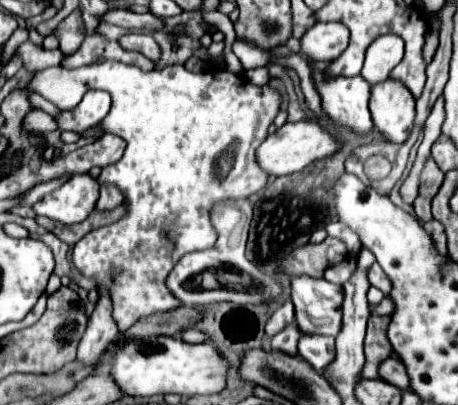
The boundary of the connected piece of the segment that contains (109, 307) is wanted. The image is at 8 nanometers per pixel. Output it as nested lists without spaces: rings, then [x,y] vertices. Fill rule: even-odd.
[[[97,285],[99,301],[95,303],[95,309],[89,317],[87,329],[79,341],[77,359],[81,363],[97,363],[101,361],[101,353],[105,353],[107,345],[117,337],[119,329],[113,319],[113,303],[109,295],[109,287]]]

